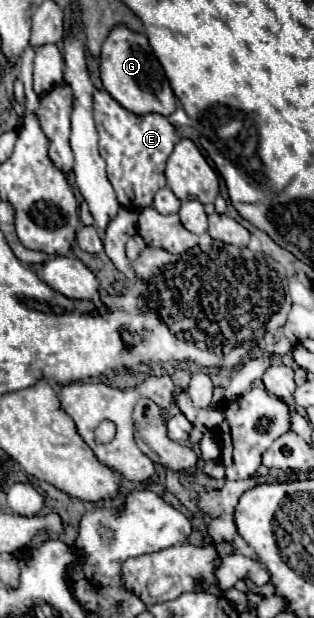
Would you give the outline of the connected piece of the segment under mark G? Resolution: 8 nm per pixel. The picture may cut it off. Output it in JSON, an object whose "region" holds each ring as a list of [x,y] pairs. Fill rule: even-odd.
{"region":[[[126,26],[112,28],[108,38],[104,40],[100,56],[100,78],[104,88],[112,94],[112,98],[132,114],[158,112],[162,116],[170,116],[176,110],[174,92],[166,80],[160,62],[152,54],[148,38],[144,34],[128,30]]]}

